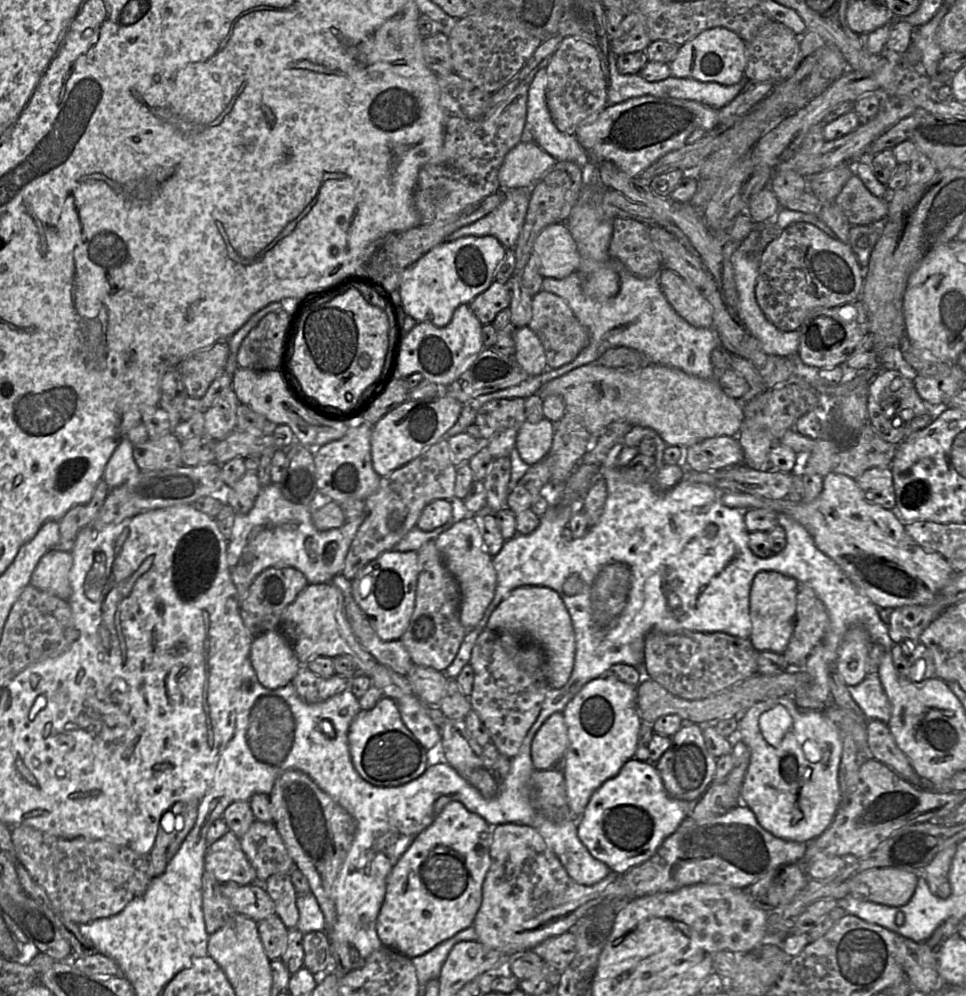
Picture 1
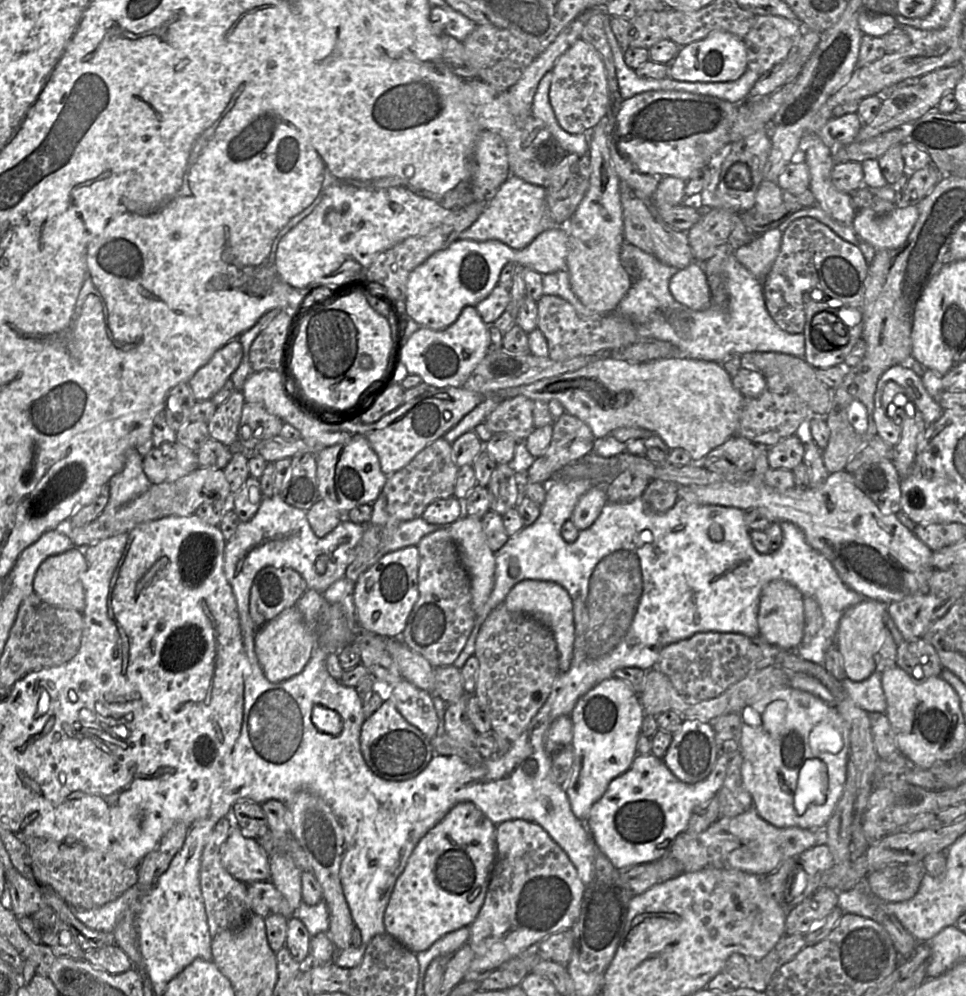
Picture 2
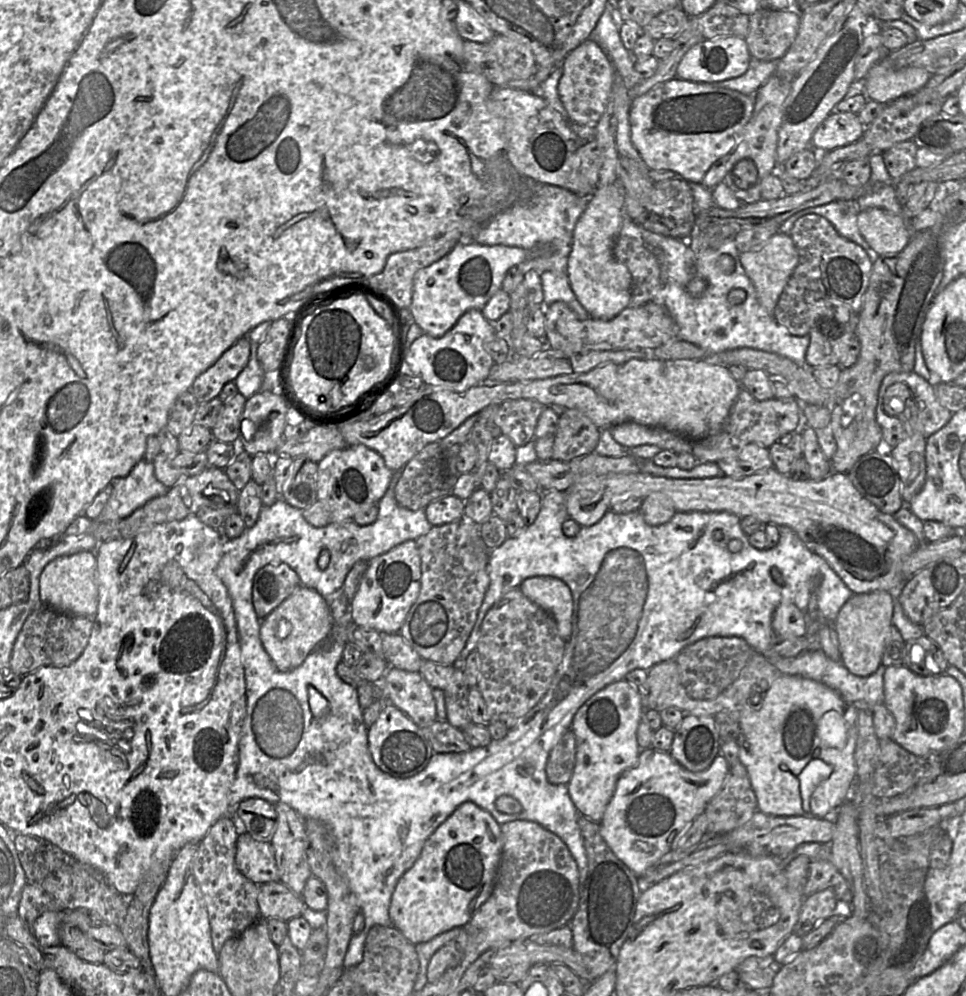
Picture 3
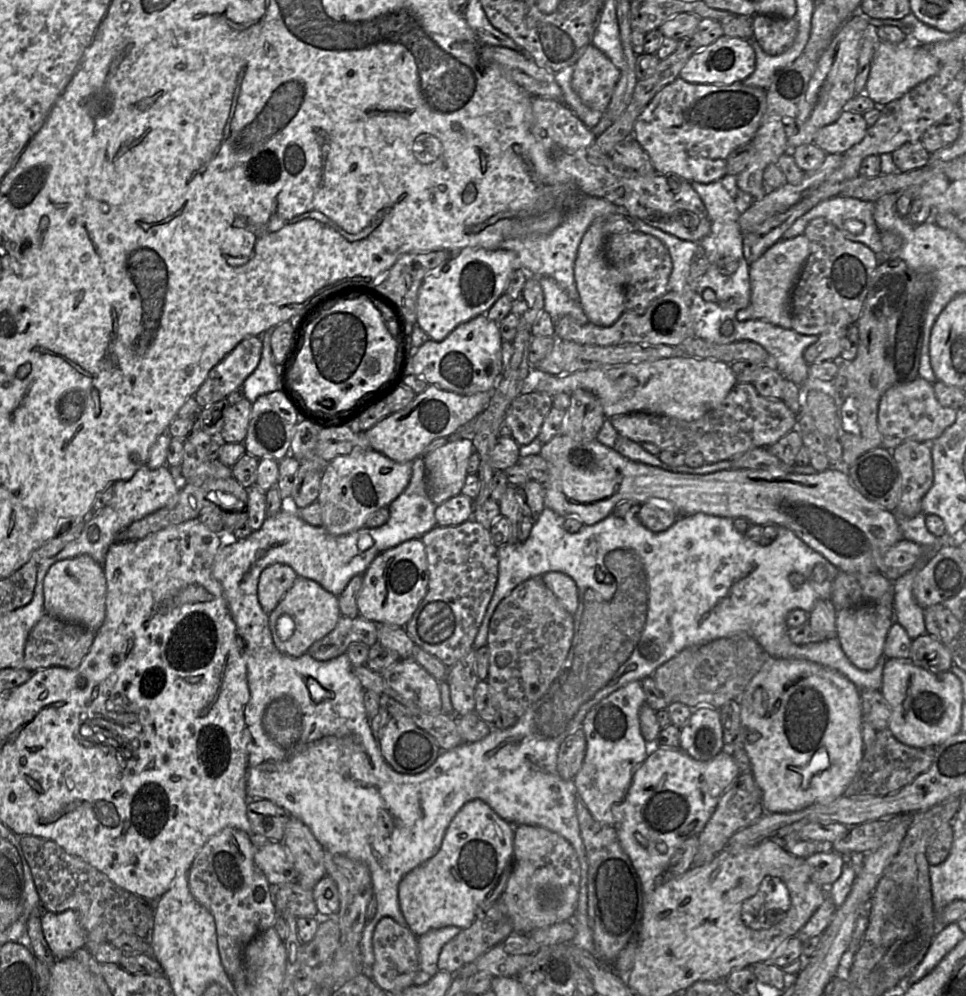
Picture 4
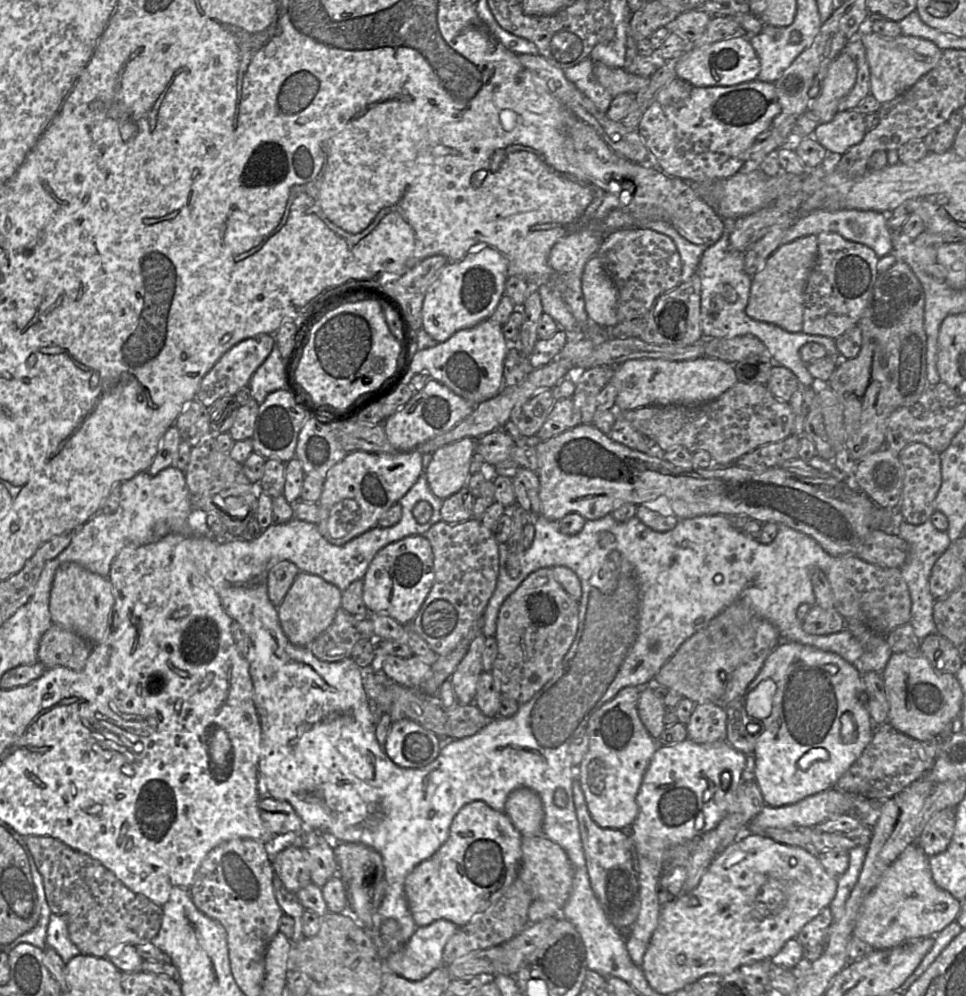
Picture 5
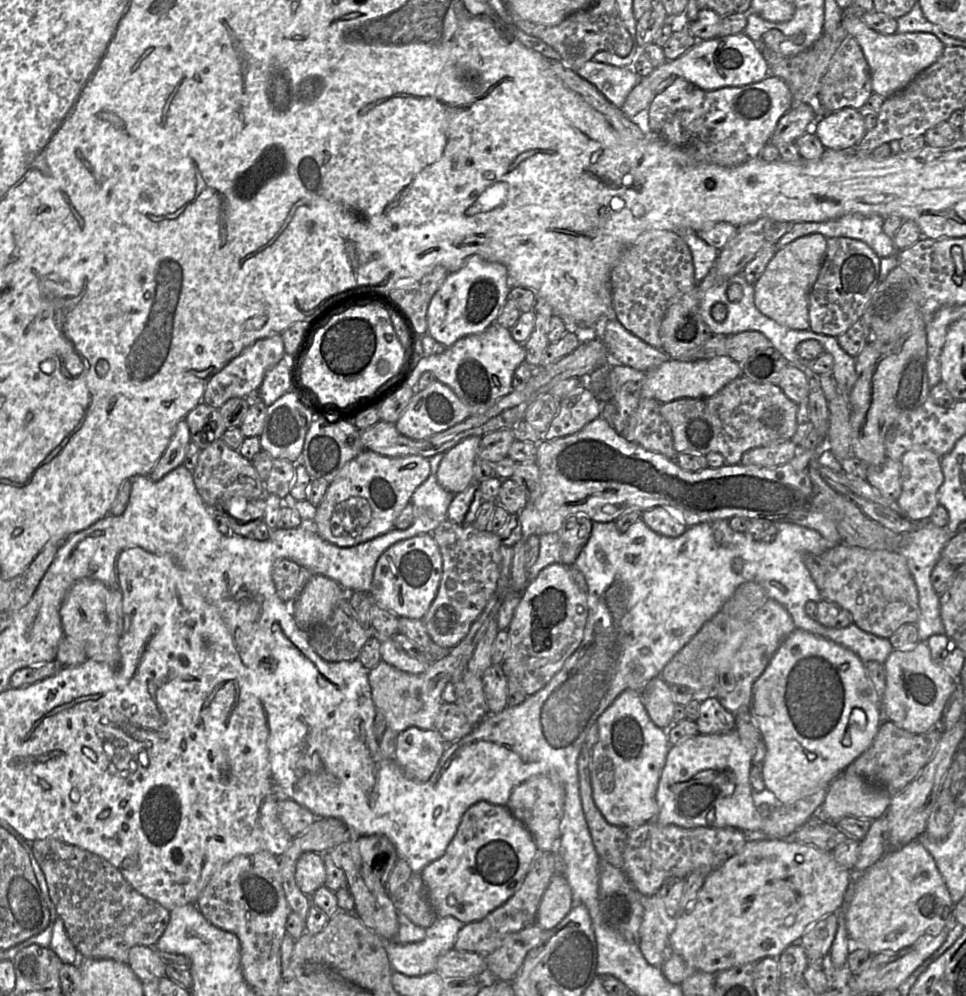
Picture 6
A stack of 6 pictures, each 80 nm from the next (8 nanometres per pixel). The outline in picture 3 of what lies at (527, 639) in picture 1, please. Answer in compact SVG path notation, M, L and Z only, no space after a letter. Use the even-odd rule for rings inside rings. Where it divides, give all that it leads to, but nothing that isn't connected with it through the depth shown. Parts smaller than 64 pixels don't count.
M536 576L524 580L519 589L529 600L551 614L559 635L568 642L572 634L573 597L567 584L555 577Z

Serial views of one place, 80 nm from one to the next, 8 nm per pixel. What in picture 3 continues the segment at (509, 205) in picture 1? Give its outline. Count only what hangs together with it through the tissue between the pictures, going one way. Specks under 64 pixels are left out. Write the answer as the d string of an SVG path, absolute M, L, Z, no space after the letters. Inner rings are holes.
M519 179L520 201L501 211L472 237L482 245L506 245L529 252L528 259L519 269L567 272L567 261L571 251L575 225L585 210L590 196L576 195L567 189L539 183L531 179Z

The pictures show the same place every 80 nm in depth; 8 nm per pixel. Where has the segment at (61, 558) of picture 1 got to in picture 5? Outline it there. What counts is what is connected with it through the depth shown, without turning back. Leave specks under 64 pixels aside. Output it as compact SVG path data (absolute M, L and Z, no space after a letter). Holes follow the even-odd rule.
M64 563L56 570L49 600L53 624L73 631L93 645L98 645L109 634L114 605L114 590L108 577L93 573L77 563Z

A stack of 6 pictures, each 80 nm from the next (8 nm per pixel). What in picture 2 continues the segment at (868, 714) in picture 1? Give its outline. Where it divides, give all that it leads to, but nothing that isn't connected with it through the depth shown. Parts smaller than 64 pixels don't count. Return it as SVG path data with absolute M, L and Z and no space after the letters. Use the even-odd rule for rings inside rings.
M873 672L867 679L854 682L848 678L842 681L847 697L868 713L885 713L887 701L882 689L881 672Z

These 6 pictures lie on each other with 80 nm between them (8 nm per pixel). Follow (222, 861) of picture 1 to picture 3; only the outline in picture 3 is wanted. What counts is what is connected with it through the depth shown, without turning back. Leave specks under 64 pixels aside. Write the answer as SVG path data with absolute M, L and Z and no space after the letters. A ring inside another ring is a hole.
M240 832L238 836L235 864L247 879L258 885L279 881L274 850L270 841L255 839L247 832Z

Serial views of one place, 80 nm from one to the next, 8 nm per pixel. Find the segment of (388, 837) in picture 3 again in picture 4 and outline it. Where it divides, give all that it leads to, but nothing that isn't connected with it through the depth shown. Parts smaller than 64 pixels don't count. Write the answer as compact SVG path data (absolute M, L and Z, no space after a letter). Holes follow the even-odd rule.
M417 457L412 461L412 475L408 486L395 500L390 503L388 506L389 519L380 527L363 527L345 535L334 536L328 533L323 527L312 526L296 514L282 510L276 516L267 517L262 527L259 530L254 531L249 537L243 540L229 539L218 551L213 564L213 576L222 587L223 600L226 607L225 613L228 612L231 615L229 621L235 626L236 635L243 651L248 674L249 701L245 708L245 723L249 732L248 775L246 785L247 796L250 800L257 798L268 799L277 806L284 808L290 816L299 819L310 829L318 842L323 846L324 850L333 854L345 855L351 859L361 861L368 866L371 874L373 896L376 899L377 908L373 918L369 920L363 928L359 942L362 962L365 967L370 967L374 962L372 935L377 923L382 918L389 917L395 920L400 926L407 927L406 920L400 910L398 901L398 887L401 879L408 872L424 863L437 853L447 827L453 817L465 803L474 799L484 801L500 818L513 826L527 824L545 828L551 832L559 834L572 846L576 853L580 870L577 908L573 917L570 919L575 928L575 936L572 943L591 954L595 954L593 935L588 924L587 916L588 863L576 815L576 788L573 783L573 779L563 780L557 772L557 753L561 743L567 736L571 735L577 731L579 727L581 727L589 710L603 698L607 697L609 694L629 682L640 681L643 678L652 677L653 673L659 666L687 648L694 648L718 638L747 635L754 639L769 657L793 657L792 655L795 651L799 651L799 648L792 647L793 642L791 642L788 635L788 627L786 625L786 617L788 613L793 609L802 609L809 614L814 608L817 600L830 599L832 584L838 575L839 570L821 554L807 546L795 535L793 531L785 527L778 527L777 537L768 546L762 546L758 543L752 542L745 536L744 533L740 533L736 530L733 524L733 519L703 513L679 517L670 528L662 532L652 532L648 530L640 522L637 516L619 518L610 514L605 519L594 525L584 525L578 532L568 533L563 528L563 521L566 517L562 517L550 508L545 507L539 518L534 522L530 535L525 542L518 542L514 544L506 543L498 547L497 582L473 642L473 649L476 650L477 648L486 645L489 623L496 607L500 601L504 599L516 586L530 578L542 577L542 575L548 572L561 572L574 580L578 590L578 607L573 615L574 634L564 663L545 693L522 715L517 716L517 721L513 726L503 730L491 728L490 733L480 741L474 743L464 742L453 749L441 751L433 764L426 770L418 774L402 774L394 771L384 760L380 752L377 739L373 735L369 724L370 719L367 716L364 707L365 689L361 685L359 679L352 673L353 665L347 654L342 654L337 658L328 661L318 661L311 657L308 653L305 653L298 658L290 657L281 653L273 642L269 628L269 614L262 609L259 603L257 588L261 572L270 565L282 563L290 566L296 572L298 577L313 580L327 592L339 597L349 581L356 575L364 575L369 565L379 554L407 540L414 538L421 539L424 534L434 528L437 525L435 518L436 506L437 505L430 500L426 493L425 464L423 457ZM817 566L822 566L827 571L827 576L824 582L816 582L814 579L814 569ZM793 573L803 575L804 582L800 587L792 586L790 582L790 575Z

